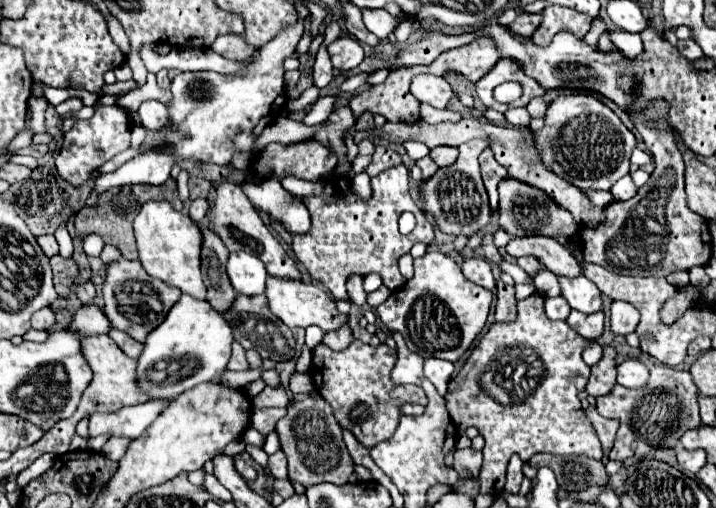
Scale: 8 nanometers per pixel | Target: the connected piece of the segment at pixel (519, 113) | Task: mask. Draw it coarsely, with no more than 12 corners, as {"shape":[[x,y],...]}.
{"shape":[[527,108],[505,112],[509,124],[529,128],[531,114]]}

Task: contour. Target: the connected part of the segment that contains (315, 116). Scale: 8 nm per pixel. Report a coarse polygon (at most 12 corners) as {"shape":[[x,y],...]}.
{"shape":[[323,96],[313,104],[303,122],[325,122],[333,112],[335,96]]}

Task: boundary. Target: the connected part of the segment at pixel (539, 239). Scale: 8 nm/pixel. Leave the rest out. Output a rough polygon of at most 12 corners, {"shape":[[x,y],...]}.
{"shape":[[513,238],[507,254],[533,254],[561,276],[579,276],[573,254],[555,238]]}

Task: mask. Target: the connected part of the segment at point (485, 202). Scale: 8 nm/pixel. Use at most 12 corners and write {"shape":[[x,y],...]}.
{"shape":[[487,142],[461,144],[453,166],[419,184],[423,210],[445,234],[491,222],[479,160]]}

